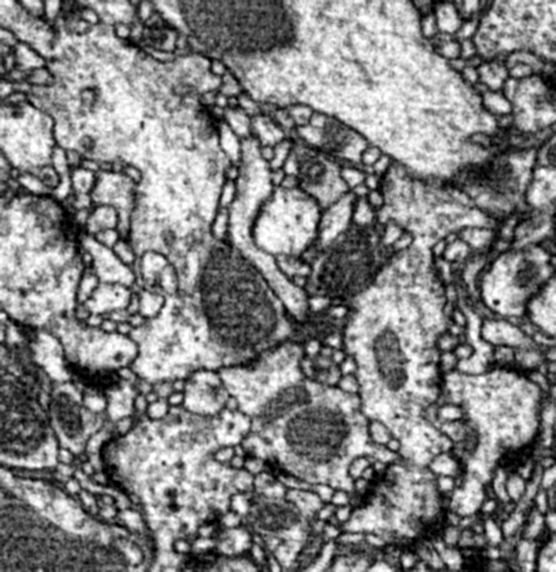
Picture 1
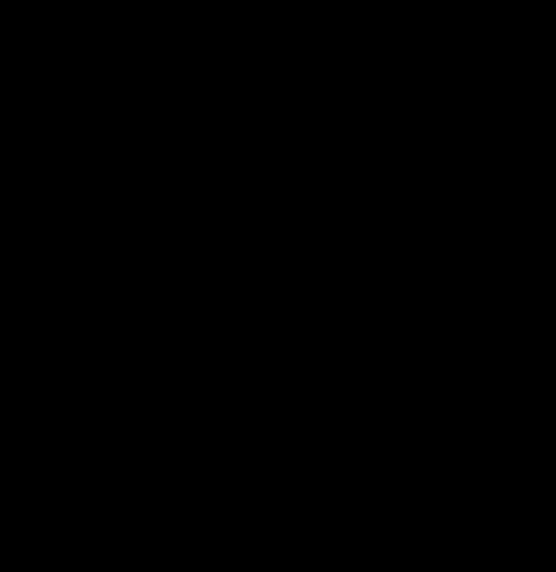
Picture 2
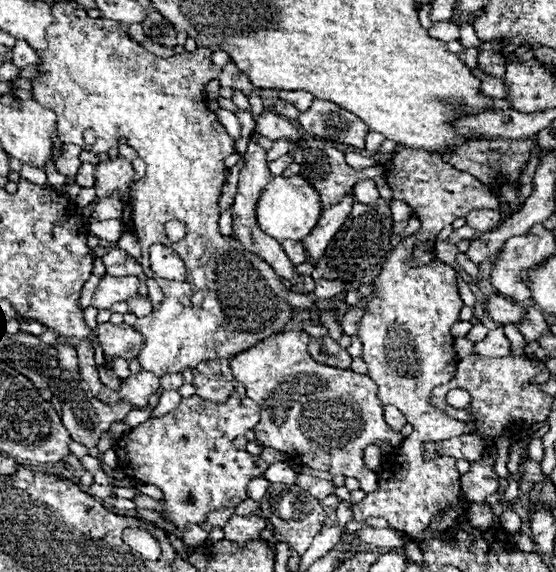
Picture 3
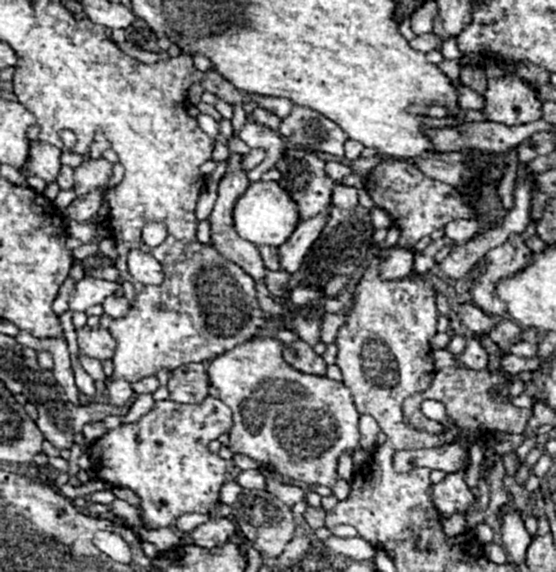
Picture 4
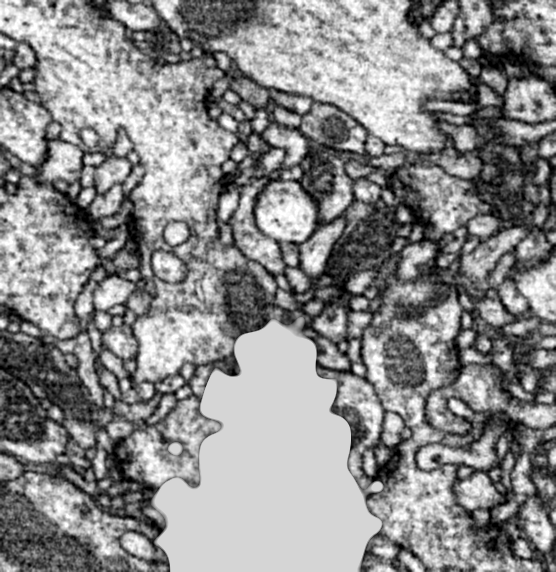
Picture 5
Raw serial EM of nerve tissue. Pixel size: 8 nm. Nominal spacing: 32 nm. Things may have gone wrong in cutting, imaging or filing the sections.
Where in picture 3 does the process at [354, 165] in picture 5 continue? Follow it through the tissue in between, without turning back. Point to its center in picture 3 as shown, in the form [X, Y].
[355, 161]

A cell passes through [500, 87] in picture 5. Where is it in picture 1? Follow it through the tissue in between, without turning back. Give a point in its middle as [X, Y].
[494, 74]

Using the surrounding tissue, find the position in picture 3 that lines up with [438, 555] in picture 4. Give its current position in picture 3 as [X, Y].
[467, 545]

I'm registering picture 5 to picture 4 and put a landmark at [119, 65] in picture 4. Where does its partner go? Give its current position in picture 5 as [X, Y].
[140, 65]

